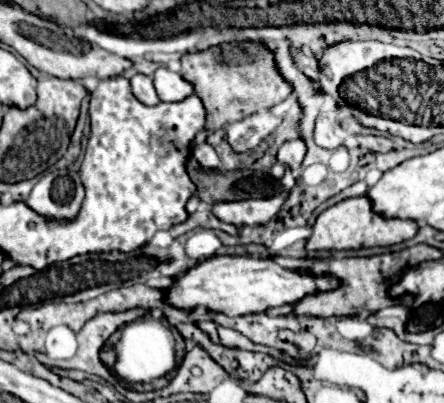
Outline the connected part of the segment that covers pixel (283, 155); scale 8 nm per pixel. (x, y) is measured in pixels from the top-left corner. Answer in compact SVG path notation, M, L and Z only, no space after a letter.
M290 140L290 142L284 142L278 150L278 162L288 166L292 172L298 172L300 170L300 164L306 156L306 144L302 140Z

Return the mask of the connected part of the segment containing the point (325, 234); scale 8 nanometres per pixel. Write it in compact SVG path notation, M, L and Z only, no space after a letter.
M366 196L348 198L336 206L324 210L314 226L312 236L306 240L306 250L356 250L356 248L374 248L374 246L392 246L410 240L418 232L416 222L412 220L386 220L370 210Z

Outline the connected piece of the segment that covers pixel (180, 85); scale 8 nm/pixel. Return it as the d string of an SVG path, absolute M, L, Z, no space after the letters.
M160 66L160 68L152 74L152 80L154 80L156 94L158 94L158 98L160 98L162 102L180 102L180 100L184 100L186 96L194 94L192 84L188 84L180 74L166 70L164 66Z

